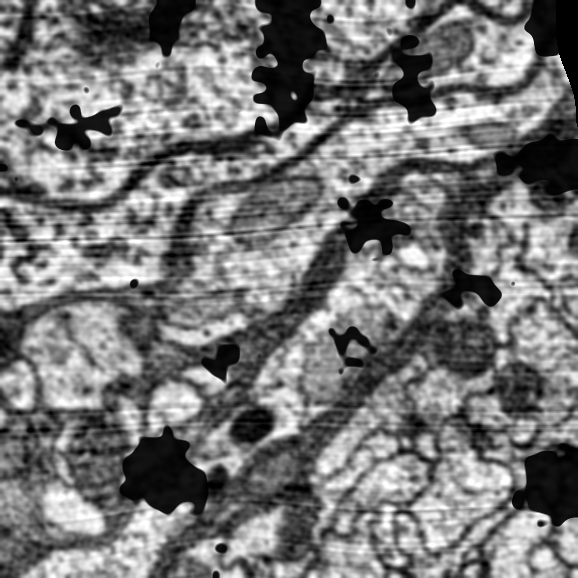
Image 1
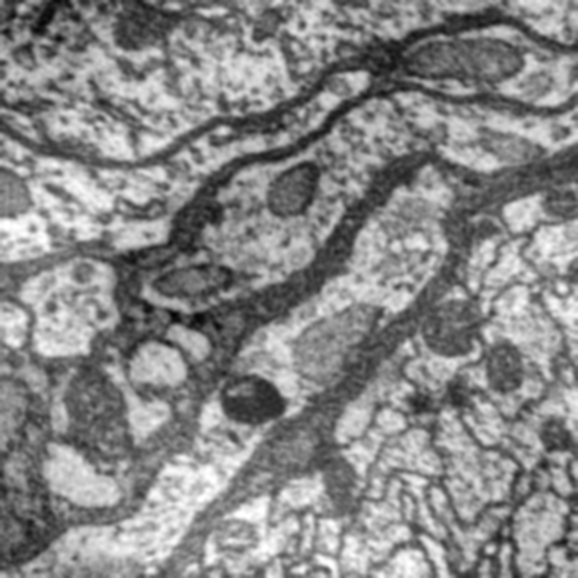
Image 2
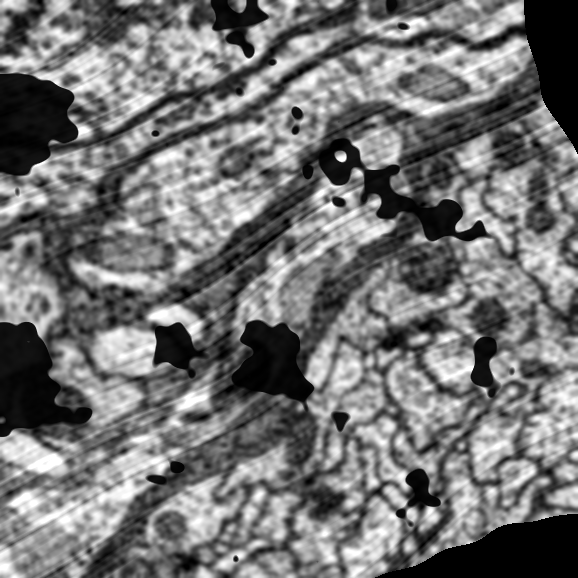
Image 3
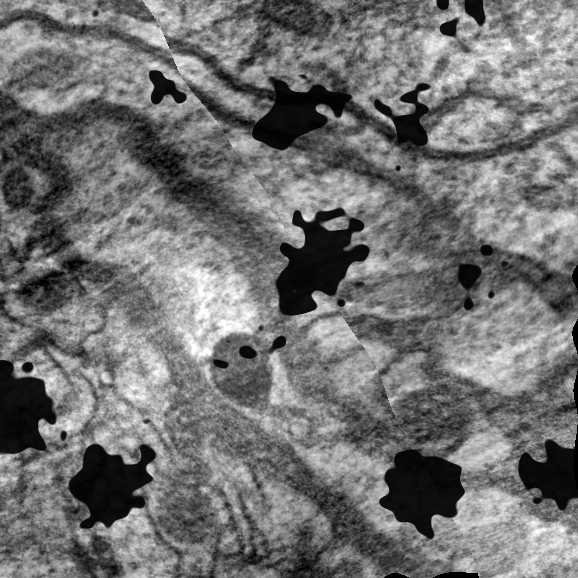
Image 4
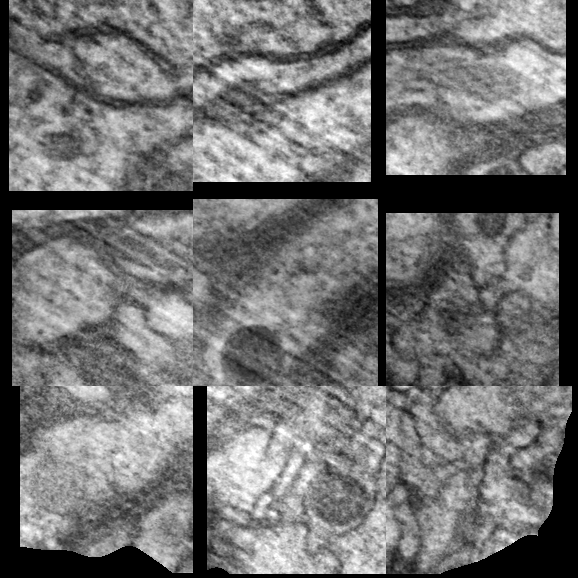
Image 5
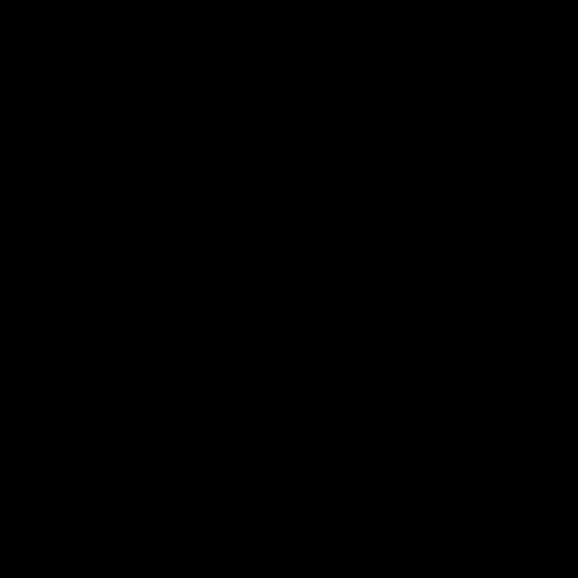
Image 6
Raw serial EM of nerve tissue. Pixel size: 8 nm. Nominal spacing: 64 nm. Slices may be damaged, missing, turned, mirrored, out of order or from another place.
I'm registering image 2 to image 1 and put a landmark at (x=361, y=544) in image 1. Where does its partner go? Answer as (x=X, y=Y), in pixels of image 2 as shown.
(x=397, y=510)

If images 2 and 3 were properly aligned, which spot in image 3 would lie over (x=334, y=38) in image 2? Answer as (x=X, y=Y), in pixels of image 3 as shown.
(x=288, y=4)

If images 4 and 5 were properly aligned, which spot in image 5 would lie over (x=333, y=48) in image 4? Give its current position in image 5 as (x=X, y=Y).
(x=244, y=7)

